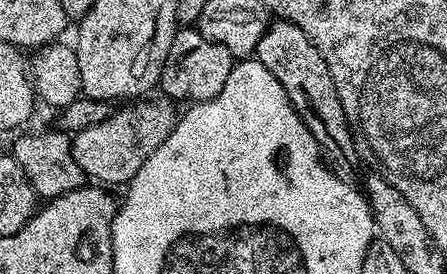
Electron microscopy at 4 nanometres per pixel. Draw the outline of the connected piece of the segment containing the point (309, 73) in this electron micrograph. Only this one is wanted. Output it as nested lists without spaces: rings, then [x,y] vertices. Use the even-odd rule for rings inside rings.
[[[269,21],[264,34],[258,40],[254,58],[270,71],[274,80],[278,80],[278,84],[282,84],[294,112],[298,112],[302,124],[310,128],[310,136],[314,136],[321,151],[329,159],[332,157],[337,162],[335,163],[337,167],[357,161],[358,151],[352,127],[346,120],[342,100],[338,100],[338,92],[334,88],[330,68],[326,68],[326,60],[322,60],[322,52],[314,48],[306,32],[302,32],[302,28],[298,28],[298,24],[293,22]]]

